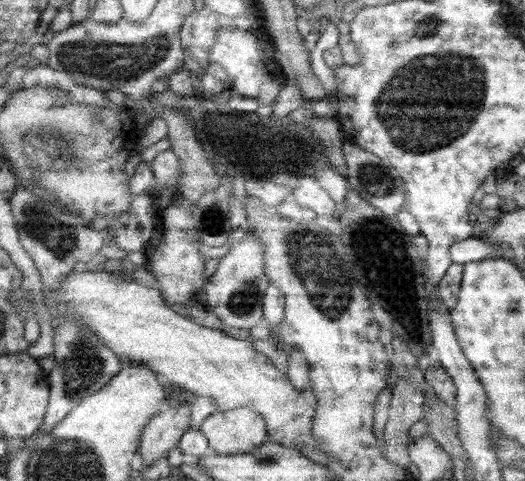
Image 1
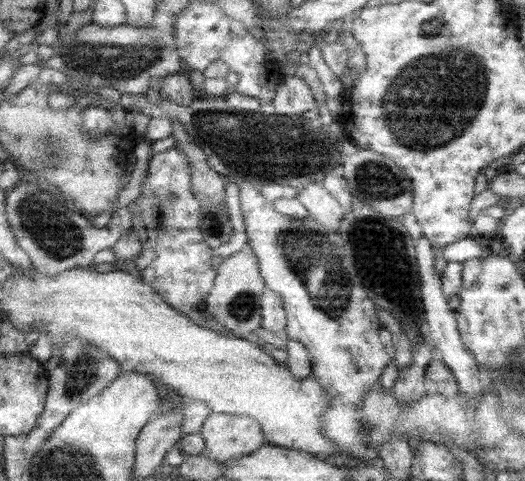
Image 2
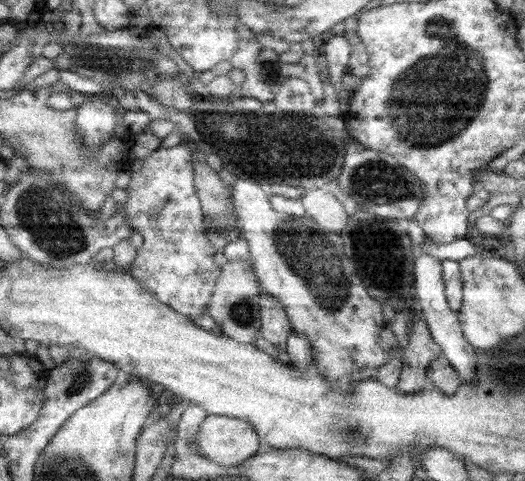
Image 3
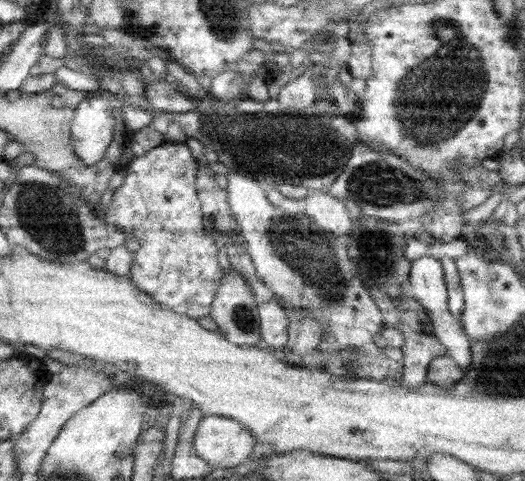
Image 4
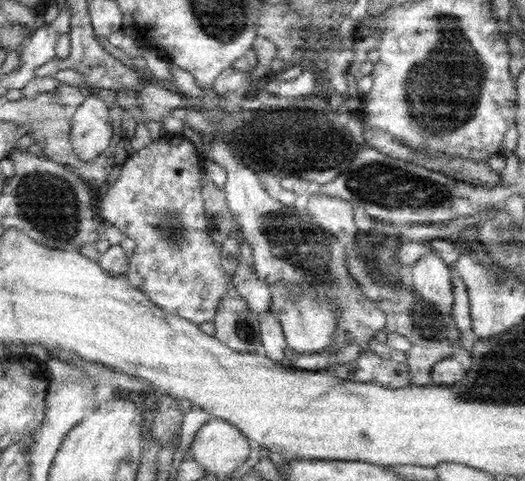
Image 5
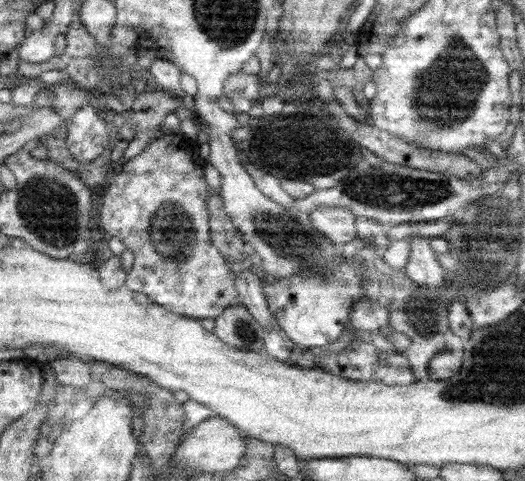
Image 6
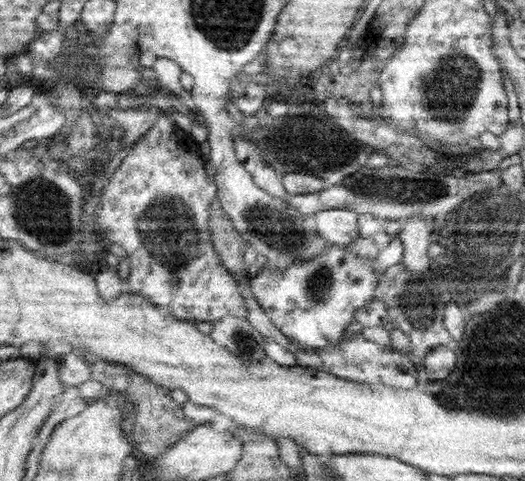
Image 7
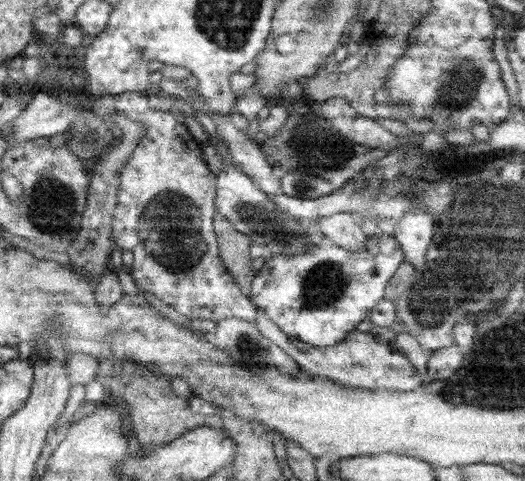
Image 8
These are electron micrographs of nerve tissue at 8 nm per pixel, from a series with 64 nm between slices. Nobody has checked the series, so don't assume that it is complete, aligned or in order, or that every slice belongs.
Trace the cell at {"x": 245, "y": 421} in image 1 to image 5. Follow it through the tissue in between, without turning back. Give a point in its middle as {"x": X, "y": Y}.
{"x": 218, "y": 446}

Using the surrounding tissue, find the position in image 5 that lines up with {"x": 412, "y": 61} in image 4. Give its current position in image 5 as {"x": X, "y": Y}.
{"x": 411, "y": 56}

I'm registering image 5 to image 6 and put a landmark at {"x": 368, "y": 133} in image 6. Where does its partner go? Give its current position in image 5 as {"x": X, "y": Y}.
{"x": 370, "y": 129}

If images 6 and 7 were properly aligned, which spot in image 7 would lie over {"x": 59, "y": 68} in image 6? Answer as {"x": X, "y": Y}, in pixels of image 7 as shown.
{"x": 63, "y": 66}

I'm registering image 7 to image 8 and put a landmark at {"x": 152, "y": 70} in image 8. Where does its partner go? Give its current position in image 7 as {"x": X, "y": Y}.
{"x": 151, "y": 67}

